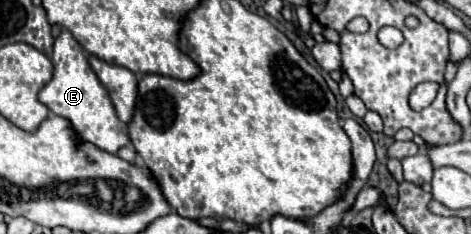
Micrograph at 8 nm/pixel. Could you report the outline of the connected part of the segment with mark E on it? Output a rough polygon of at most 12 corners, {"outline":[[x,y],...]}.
{"outline":[[68,30],[54,42],[54,76],[38,92],[80,140],[128,146],[106,88]]}

